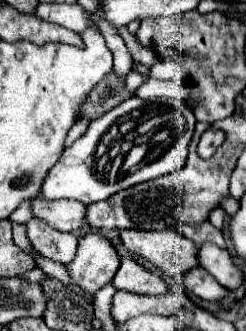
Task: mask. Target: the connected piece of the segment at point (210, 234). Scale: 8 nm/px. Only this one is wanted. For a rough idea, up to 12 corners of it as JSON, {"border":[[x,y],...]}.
{"border":[[210,221],[200,225],[182,225],[178,229],[196,245],[210,241],[222,249],[226,241],[222,231]]}

